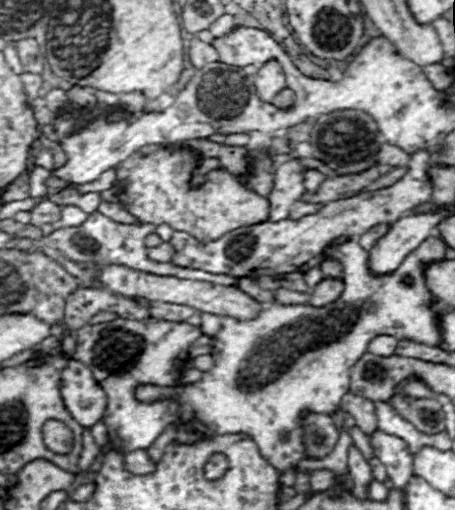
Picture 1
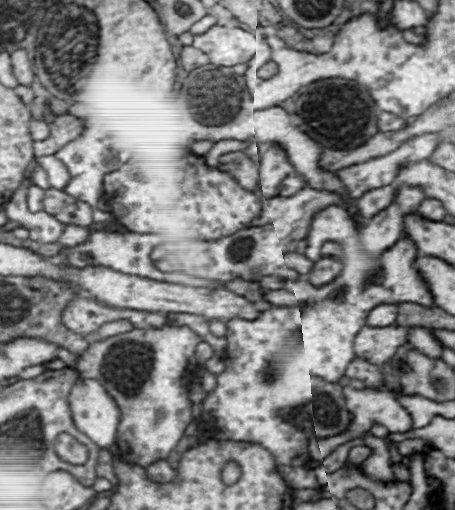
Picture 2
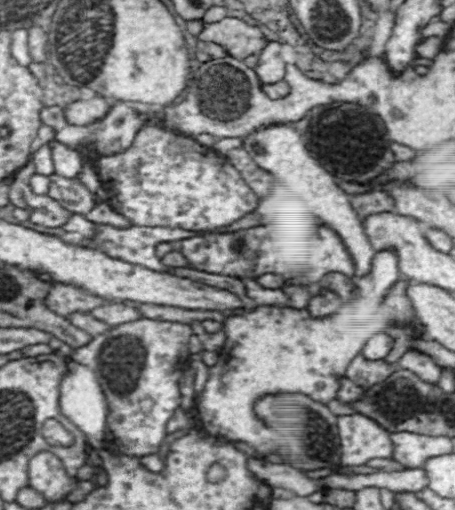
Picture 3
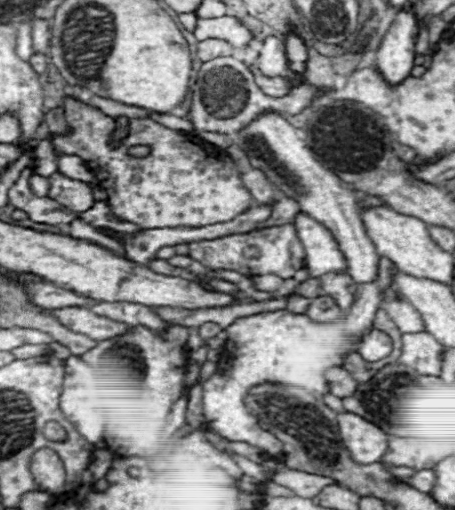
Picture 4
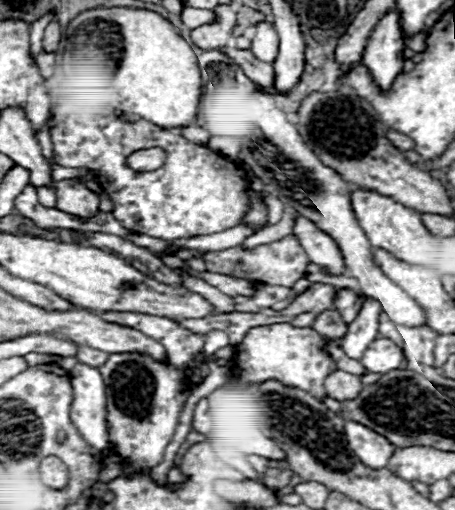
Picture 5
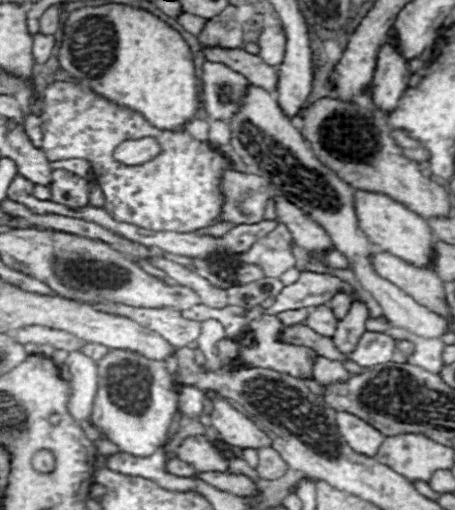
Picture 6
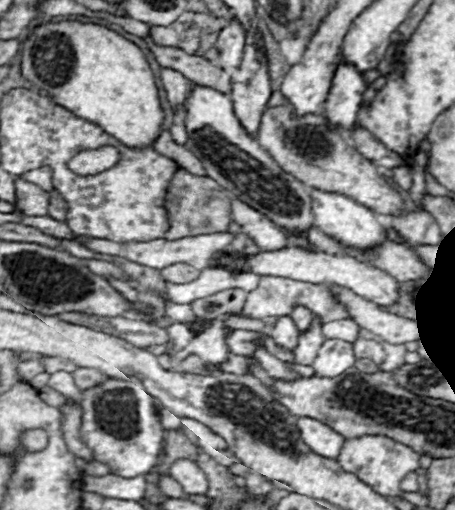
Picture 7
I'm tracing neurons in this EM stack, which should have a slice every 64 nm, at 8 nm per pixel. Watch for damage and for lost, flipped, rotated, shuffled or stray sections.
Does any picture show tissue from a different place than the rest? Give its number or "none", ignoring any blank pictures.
none

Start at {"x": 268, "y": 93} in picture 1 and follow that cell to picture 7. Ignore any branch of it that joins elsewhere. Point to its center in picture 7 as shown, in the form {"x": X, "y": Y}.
{"x": 231, "y": 42}

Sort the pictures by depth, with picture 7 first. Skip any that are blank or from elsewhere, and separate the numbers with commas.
7, 6, 5, 4, 3, 2, 1

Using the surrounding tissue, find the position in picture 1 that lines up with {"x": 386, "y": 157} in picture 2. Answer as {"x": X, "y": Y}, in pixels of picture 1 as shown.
{"x": 393, "y": 188}

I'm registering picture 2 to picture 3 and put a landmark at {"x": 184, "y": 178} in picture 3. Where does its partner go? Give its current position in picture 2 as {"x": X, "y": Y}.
{"x": 180, "y": 185}

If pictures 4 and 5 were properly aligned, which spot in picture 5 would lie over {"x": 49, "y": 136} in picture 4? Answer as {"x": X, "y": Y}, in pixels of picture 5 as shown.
{"x": 56, "y": 145}

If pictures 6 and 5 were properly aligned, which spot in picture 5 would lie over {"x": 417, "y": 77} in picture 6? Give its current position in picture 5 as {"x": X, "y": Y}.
{"x": 410, "y": 68}

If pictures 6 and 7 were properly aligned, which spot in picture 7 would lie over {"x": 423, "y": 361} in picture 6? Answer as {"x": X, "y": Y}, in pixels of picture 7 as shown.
{"x": 386, "y": 366}

